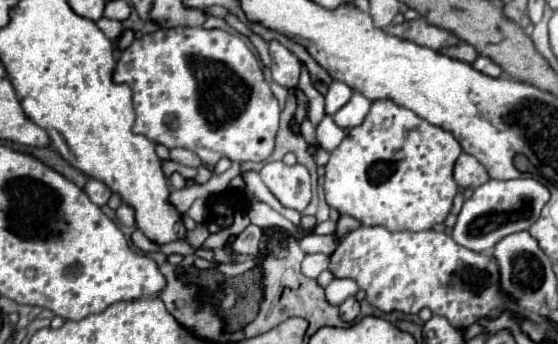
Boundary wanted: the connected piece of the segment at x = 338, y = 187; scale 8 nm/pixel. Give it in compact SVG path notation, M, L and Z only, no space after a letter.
M378 100L378 102L372 102L372 108L370 108L370 112L366 114L364 122L362 122L360 126L352 128L352 130L348 132L348 136L342 140L342 144L330 154L330 160L328 160L328 164L326 164L326 174L324 174L326 204L328 204L330 208L338 210L340 214L348 214L348 216L356 218L362 226L384 226L384 228L390 230L390 232L398 232L398 230L410 230L410 232L432 230L436 224L442 224L442 222L446 220L446 216L448 216L450 210L452 210L452 200L454 200L454 196L458 194L458 186L456 186L456 182L454 182L454 178L452 178L452 168L454 168L454 162L456 162L456 158L460 156L460 152L462 152L462 148L460 148L458 140L456 140L450 132L446 132L446 130L442 130L442 128L438 128L438 126L434 126L434 124L428 124L426 120L418 118L412 110L408 110L408 108L404 108L404 106L398 106L398 104L392 102L392 100Z

